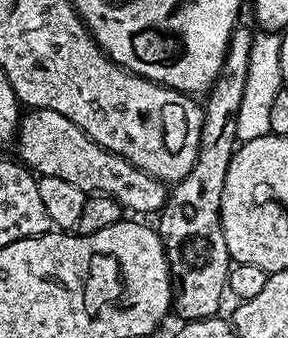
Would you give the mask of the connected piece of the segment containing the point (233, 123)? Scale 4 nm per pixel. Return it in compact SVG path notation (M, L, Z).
M243 23L236 24L231 32L229 47L225 59L221 63L219 77L211 84L206 94L203 111L203 130L199 133L199 155L195 160L193 171L185 179L174 182L167 196L167 204L158 214L157 232L163 238L163 249L167 252L167 262L171 268L173 282L173 309L183 316L184 322L200 321L206 317L216 316L220 312L219 304L223 301L223 293L228 292L227 274L233 264L229 251L225 247L223 224L219 218L221 211L221 195L225 187L225 175L229 171L231 156L237 148L237 113L241 111L241 99L244 98L245 79L248 74L249 53L253 48L255 33L247 30Z

